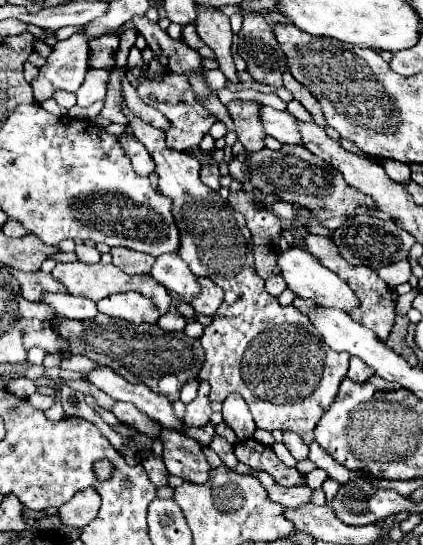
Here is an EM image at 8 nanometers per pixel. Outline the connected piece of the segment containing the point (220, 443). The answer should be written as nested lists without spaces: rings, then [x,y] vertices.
[[[214,436],[212,438],[212,442],[210,442],[210,448],[220,456],[220,460],[228,466],[228,468],[236,468],[236,464],[238,464],[238,458],[232,454],[232,444],[228,444],[222,436]]]

